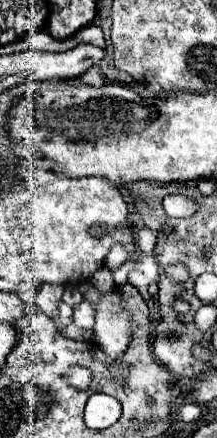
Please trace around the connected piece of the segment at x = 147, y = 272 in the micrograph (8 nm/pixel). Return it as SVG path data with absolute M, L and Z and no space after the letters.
M155 253L151 255L141 255L139 257L141 265L137 271L129 273L129 281L139 289L139 287L149 287L151 283L157 283L159 279L159 269L155 263Z

